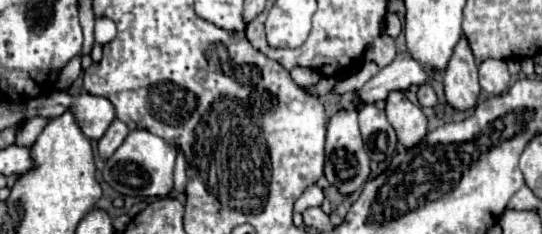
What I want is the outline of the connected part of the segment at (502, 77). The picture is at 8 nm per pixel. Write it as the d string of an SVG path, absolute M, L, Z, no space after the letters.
M488 58L480 64L480 86L488 94L502 94L510 86L510 72L506 60Z

